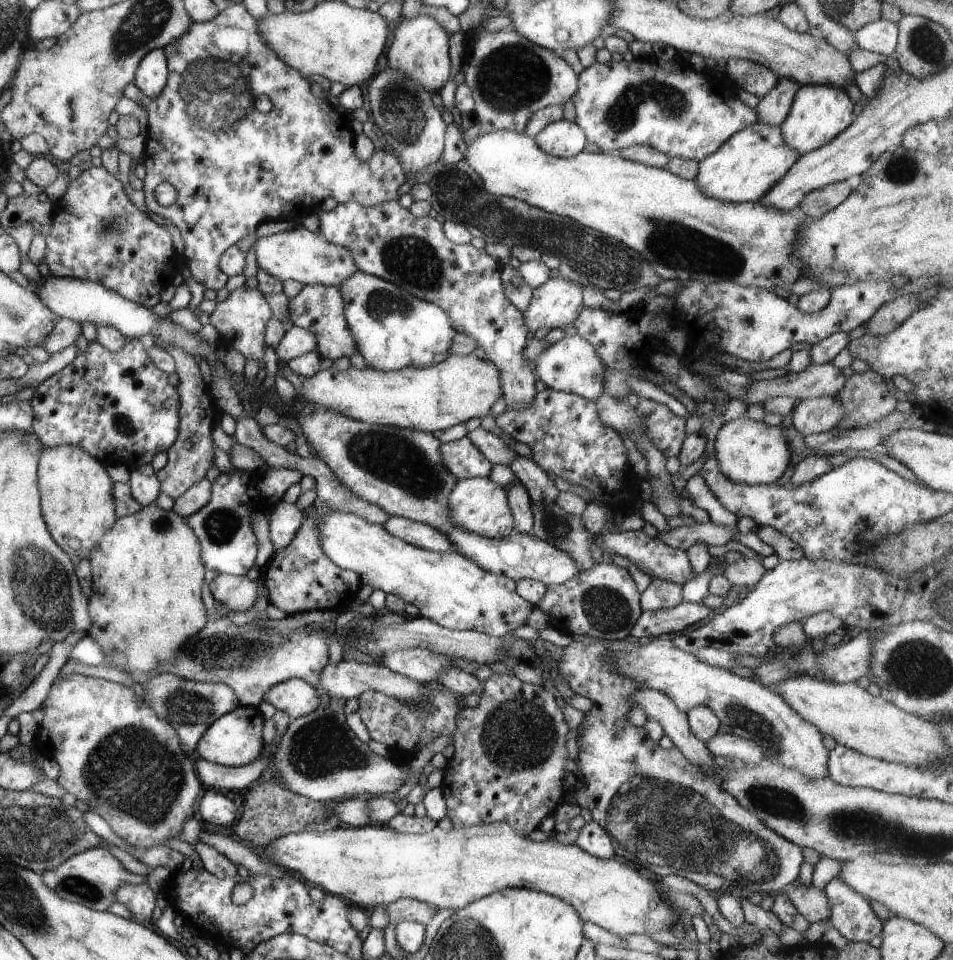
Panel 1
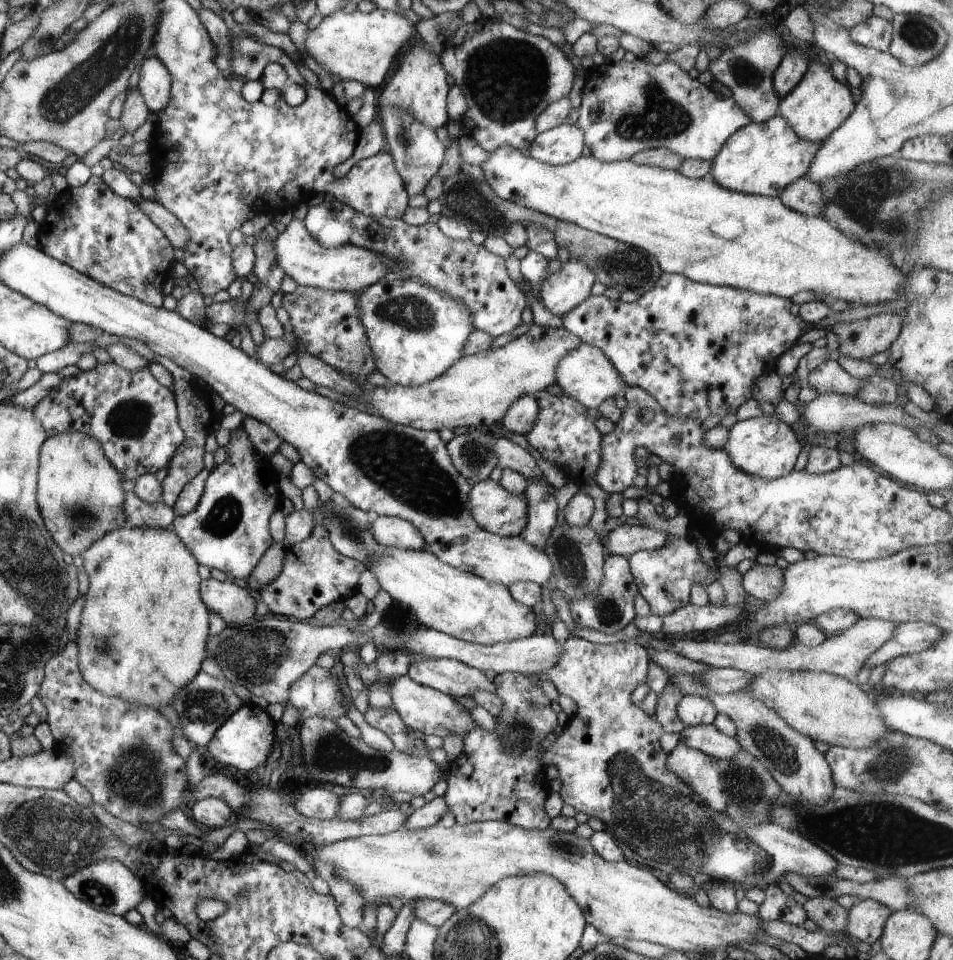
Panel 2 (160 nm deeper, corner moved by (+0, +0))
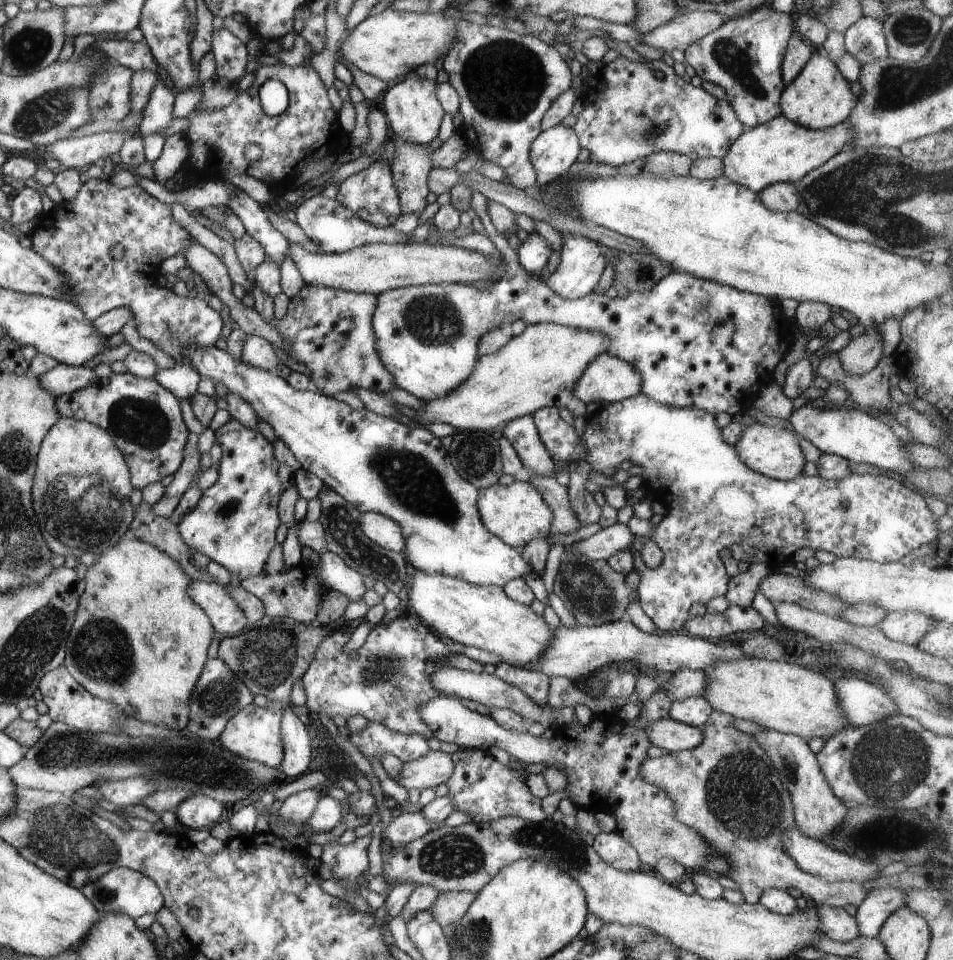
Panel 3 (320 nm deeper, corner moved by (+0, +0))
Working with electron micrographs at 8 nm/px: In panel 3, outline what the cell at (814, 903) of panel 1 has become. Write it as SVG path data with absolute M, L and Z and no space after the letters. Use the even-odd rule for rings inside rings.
M823 905L819 908L819 915L824 936L833 941L847 943L862 935L856 919L843 908Z

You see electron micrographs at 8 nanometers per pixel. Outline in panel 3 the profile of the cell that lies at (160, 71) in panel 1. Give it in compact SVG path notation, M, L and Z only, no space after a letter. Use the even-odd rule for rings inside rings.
M159 76L159 81L151 92L147 105L143 108L143 121L136 132L140 138L152 137L162 128L170 126L174 118L173 106L176 94L172 93Z

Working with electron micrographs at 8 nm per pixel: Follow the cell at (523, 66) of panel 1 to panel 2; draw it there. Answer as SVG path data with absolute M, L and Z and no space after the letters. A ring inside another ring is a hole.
M484 16L475 22L464 23L452 36L444 39L439 61L447 74L454 78L467 102L466 112L460 122L461 134L474 138L489 154L500 147L511 147L527 153L530 143L539 133L535 127L536 117L551 102L568 96L576 80L572 63L562 49L552 44L550 39L532 35L508 23L490 20Z

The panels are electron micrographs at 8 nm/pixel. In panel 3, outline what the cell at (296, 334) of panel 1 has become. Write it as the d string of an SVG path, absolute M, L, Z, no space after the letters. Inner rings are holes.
M246 335L241 360L250 366L276 373L276 366L282 362L282 353L265 338Z

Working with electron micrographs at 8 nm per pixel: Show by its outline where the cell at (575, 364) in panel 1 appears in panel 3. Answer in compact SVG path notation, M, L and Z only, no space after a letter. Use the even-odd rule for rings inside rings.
M608 352L596 357L579 378L574 394L590 408L642 393L642 377L631 362Z

